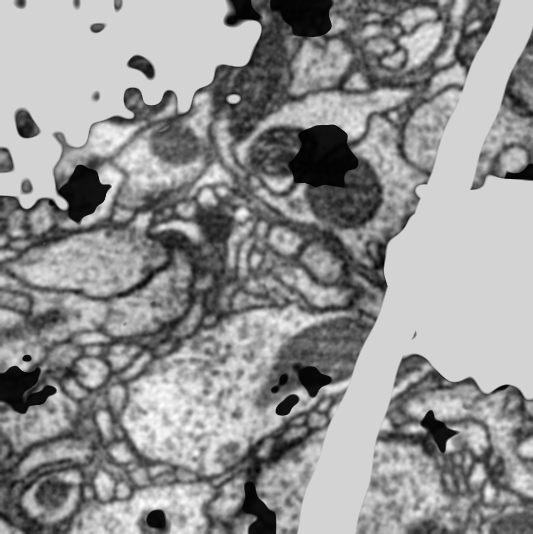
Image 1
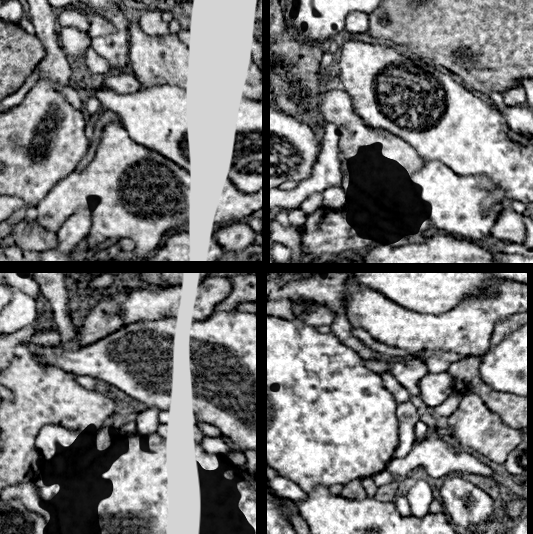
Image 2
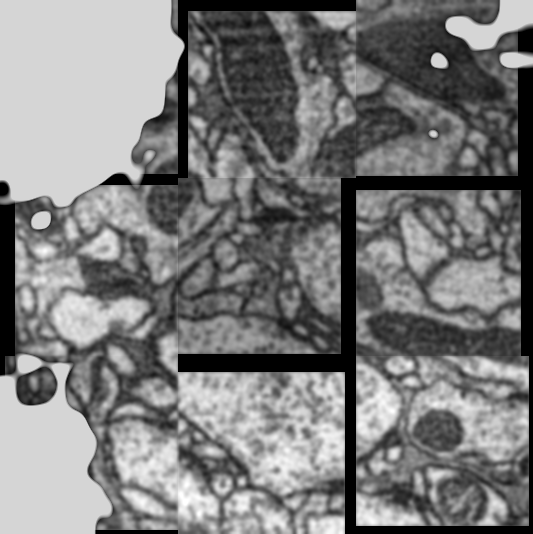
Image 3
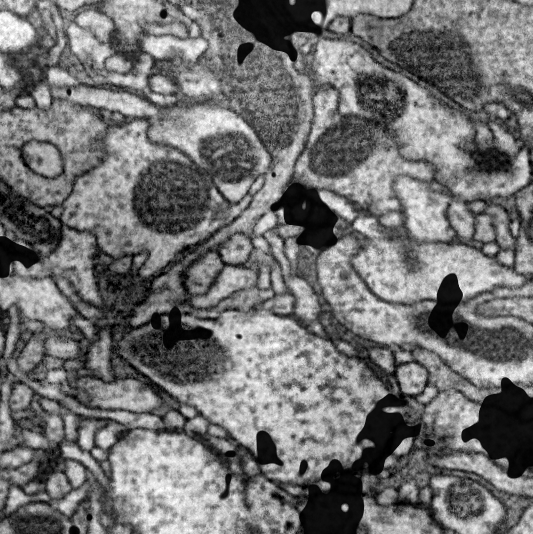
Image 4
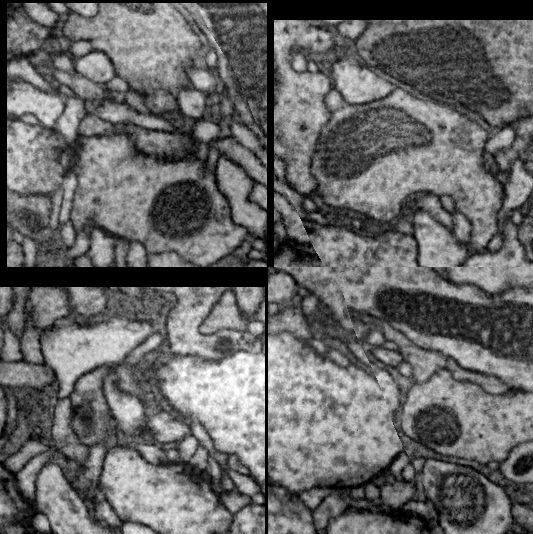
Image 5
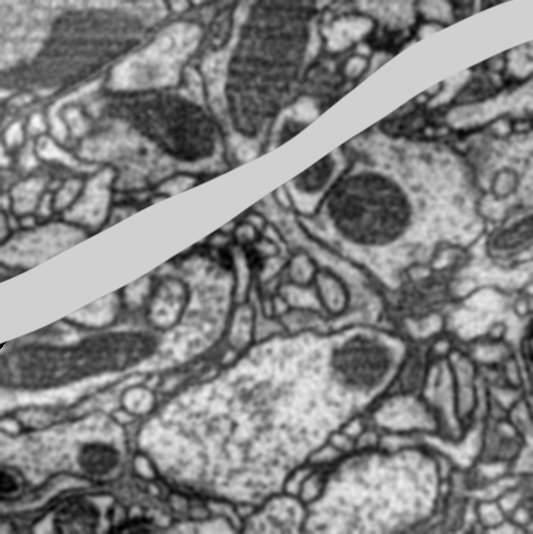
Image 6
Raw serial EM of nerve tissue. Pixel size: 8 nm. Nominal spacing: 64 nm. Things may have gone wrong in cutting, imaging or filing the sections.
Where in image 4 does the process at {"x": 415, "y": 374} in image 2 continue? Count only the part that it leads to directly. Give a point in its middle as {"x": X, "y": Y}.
{"x": 384, "y": 360}

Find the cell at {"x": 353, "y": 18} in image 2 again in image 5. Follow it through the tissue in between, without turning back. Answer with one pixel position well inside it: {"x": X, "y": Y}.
{"x": 354, "y": 29}

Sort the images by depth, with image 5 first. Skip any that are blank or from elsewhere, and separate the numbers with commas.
5, 3, 6, 4, 1, 2

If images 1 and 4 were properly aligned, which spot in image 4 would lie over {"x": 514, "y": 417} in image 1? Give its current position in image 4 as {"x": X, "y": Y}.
{"x": 38, "y": 410}

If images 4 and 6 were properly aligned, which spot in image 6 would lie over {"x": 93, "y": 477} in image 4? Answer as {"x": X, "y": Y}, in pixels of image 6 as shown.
{"x": 455, "y": 506}

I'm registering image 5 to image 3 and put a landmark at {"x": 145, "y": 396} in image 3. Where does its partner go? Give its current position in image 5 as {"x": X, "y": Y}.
{"x": 144, "y": 433}

